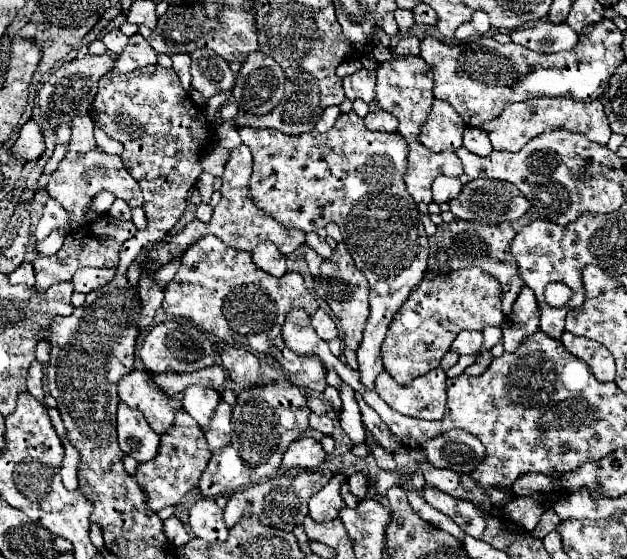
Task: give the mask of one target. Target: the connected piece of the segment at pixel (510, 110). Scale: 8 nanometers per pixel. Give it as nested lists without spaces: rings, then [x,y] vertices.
[[[547,96],[533,98],[533,100],[527,100],[527,102],[509,104],[501,112],[501,116],[481,124],[481,130],[487,132],[487,136],[489,136],[495,150],[517,152],[521,146],[525,146],[537,134],[541,134],[545,130],[551,130],[551,128],[559,128],[559,126],[569,128],[571,132],[581,132],[591,142],[597,142],[597,144],[607,144],[607,140],[611,136],[609,120],[605,116],[601,100],[575,102],[575,100],[569,100],[569,98],[547,98]]]

